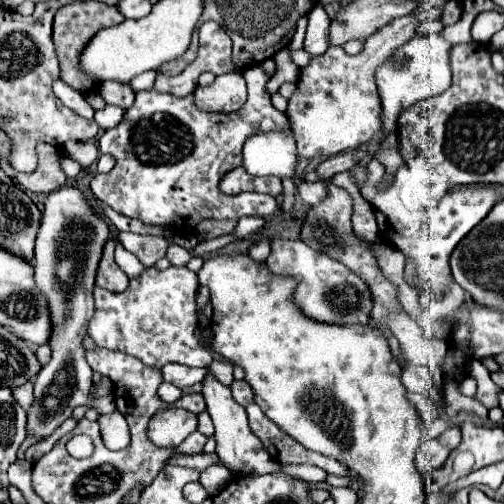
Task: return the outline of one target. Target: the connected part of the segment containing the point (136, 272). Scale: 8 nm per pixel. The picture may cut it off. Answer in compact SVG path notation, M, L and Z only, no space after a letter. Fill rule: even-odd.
M118 242L116 244L116 254L114 254L114 258L116 258L116 264L130 276L130 278L138 278L138 276L142 276L144 272L146 272L146 266L134 256L134 254L130 254L128 250L124 250L124 246Z

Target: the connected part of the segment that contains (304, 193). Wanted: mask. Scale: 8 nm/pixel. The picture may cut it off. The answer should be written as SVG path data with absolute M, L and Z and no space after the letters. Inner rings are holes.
M302 182L302 186L298 188L298 192L300 192L300 196L302 196L304 202L308 202L308 204L314 206L314 204L318 204L318 202L324 200L326 188L328 188L326 182Z

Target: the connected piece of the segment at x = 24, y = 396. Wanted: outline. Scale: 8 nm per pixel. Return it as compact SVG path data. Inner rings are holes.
M28 380L24 386L18 386L18 388L14 390L14 396L16 396L18 404L20 404L24 410L30 410L30 406L32 406L32 402L34 402L34 384L32 384L32 380Z

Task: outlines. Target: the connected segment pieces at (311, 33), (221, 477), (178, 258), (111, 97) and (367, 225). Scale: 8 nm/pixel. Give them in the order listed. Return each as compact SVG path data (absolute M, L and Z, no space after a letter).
M316 4L310 14L308 14L308 30L306 30L306 40L304 40L304 50L310 52L312 56L318 56L328 50L330 34L330 18L322 4Z
M210 466L206 472L200 474L200 484L208 490L208 494L216 494L218 490L222 490L228 482L230 482L232 474L226 472L226 468L222 466Z
M172 242L168 246L168 250L166 250L166 258L170 260L172 266L186 266L186 262L192 258L192 254L186 248L182 248L182 246L178 246L178 244Z
M104 82L100 86L100 94L106 100L106 104L112 106L120 106L124 110L128 110L134 104L134 92L130 90L128 84L112 84L112 82Z
M360 198L360 202L354 202L352 228L354 228L354 232L356 232L356 234L364 236L364 238L366 238L366 240L370 240L370 242L378 242L378 240L380 240L374 210L366 204L366 200L364 200L364 198Z

